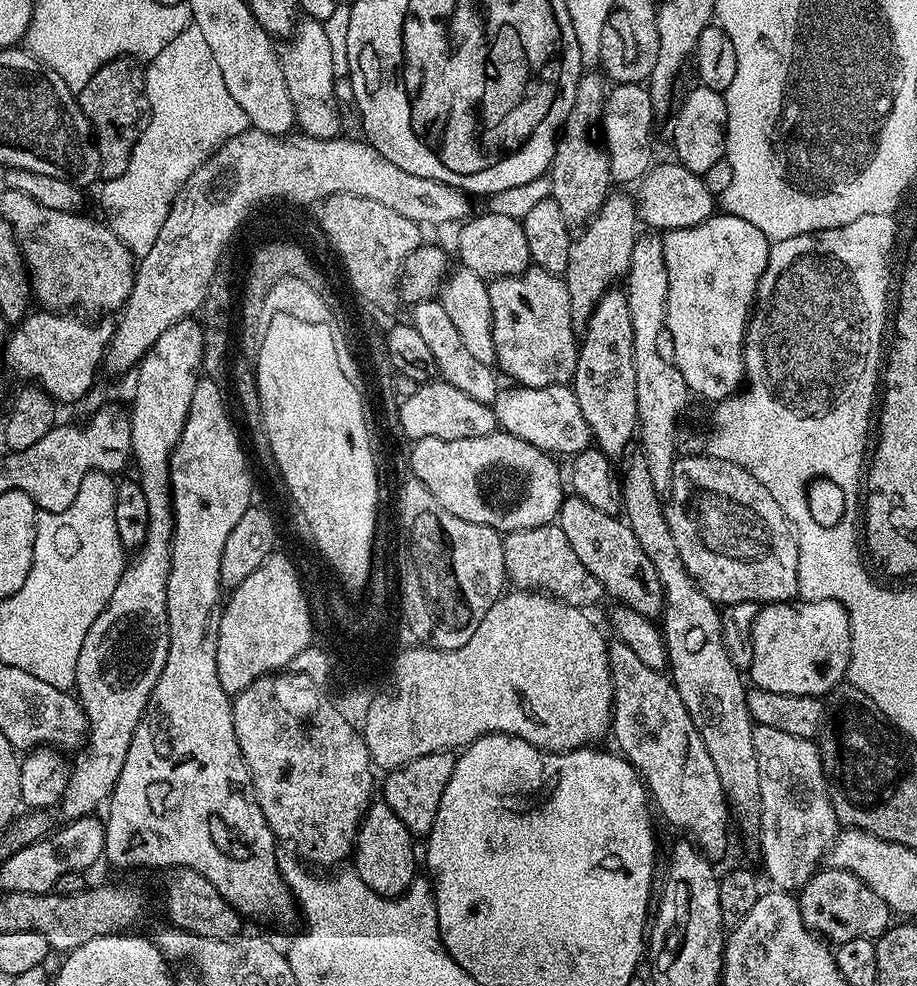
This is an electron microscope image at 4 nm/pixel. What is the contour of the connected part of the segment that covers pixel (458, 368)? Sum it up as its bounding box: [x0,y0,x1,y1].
[410,298,498,404]

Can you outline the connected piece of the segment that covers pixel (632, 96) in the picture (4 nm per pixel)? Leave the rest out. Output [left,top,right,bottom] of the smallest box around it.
[602,84,653,185]

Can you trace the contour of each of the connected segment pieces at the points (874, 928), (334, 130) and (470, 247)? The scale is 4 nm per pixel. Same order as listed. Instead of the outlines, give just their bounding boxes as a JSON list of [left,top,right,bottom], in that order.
[[798,867,894,946],[279,19,341,140],[456,210,532,282]]

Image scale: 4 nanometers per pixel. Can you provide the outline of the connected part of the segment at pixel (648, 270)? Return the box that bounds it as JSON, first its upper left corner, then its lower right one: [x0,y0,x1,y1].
[626,234,690,494]

